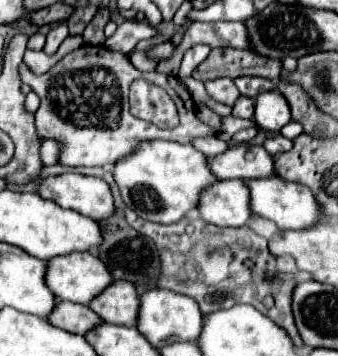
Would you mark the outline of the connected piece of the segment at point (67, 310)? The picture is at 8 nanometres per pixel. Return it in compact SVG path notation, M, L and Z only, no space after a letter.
M59 302L55 306L55 312L49 316L49 322L73 334L85 334L91 328L103 324L99 314L95 314L89 306L71 304L71 302Z

